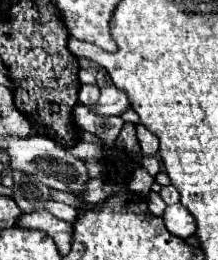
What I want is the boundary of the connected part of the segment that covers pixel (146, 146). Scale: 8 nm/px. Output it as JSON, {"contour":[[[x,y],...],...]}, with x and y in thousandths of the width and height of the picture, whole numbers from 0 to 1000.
{"contour":[[[651,473],[624,481],[624,527],[642,542],[651,596],[716,596],[716,581],[725,581],[725,527],[697,519],[697,504],[679,504],[670,481],[651,481]]]}

